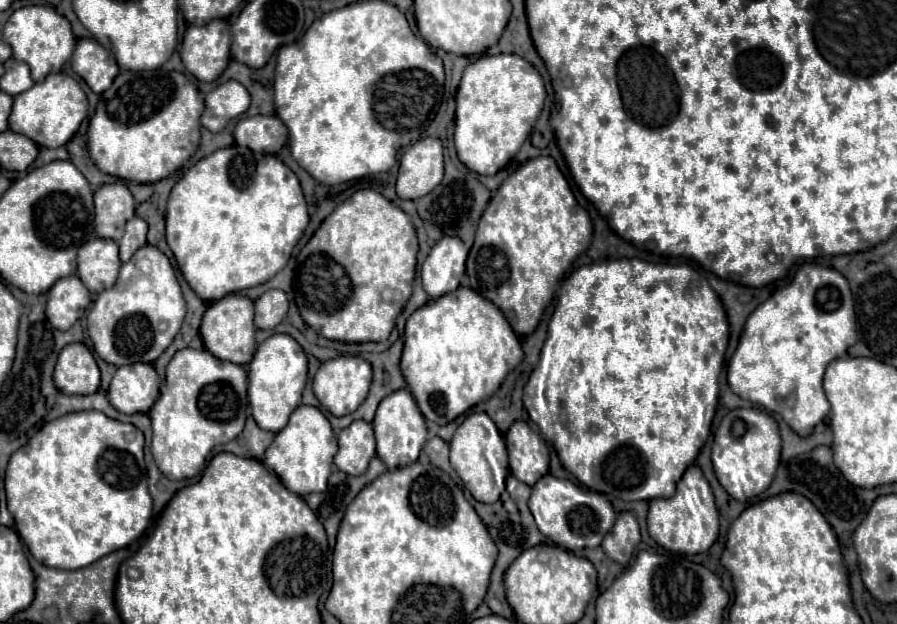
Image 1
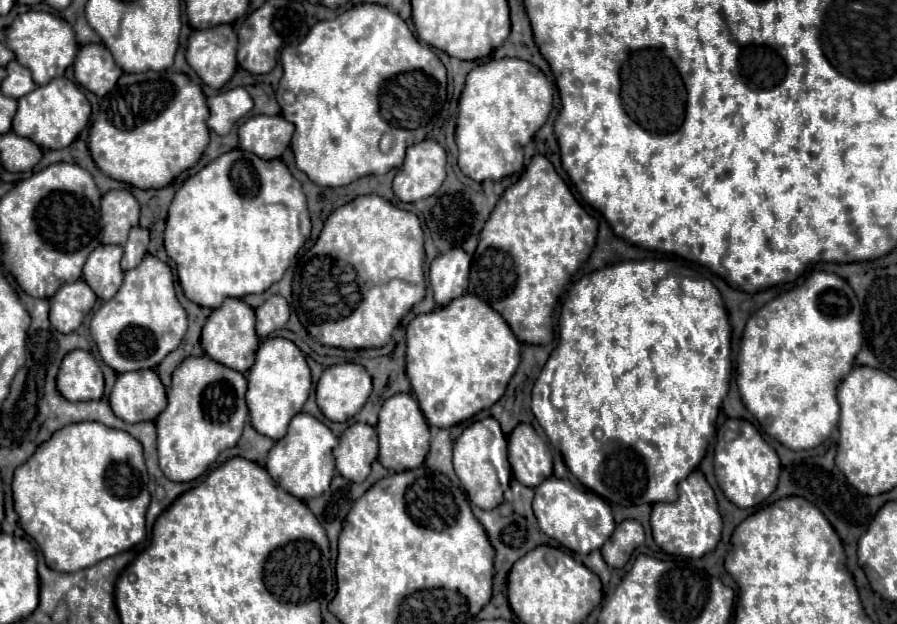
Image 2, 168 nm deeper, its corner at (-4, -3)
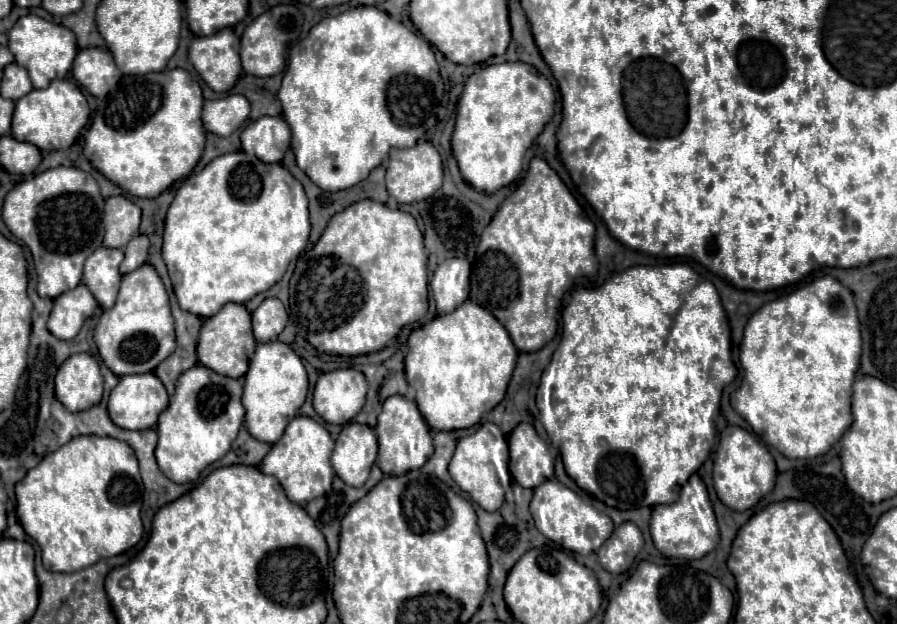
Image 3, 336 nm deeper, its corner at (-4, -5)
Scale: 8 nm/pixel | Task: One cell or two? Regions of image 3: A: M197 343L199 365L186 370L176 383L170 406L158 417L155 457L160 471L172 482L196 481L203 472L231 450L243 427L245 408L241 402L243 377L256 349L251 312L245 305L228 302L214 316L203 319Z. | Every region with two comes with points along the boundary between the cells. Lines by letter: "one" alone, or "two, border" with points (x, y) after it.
A: two, border (199, 365), (204, 365), (222, 375), (228, 375), (241, 380)

